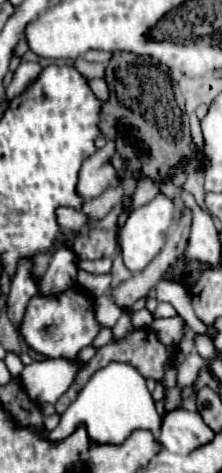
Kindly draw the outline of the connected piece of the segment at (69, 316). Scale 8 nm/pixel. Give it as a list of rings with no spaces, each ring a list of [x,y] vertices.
[[[70,287],[60,295],[32,297],[20,325],[20,335],[30,349],[48,359],[76,359],[84,347],[92,345],[100,329],[102,325],[96,321],[94,299],[86,291]]]

